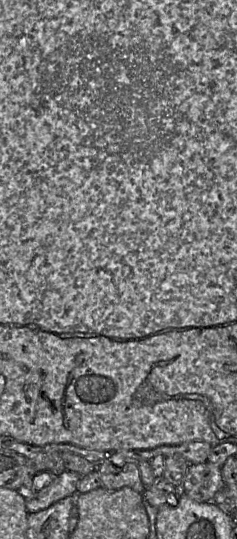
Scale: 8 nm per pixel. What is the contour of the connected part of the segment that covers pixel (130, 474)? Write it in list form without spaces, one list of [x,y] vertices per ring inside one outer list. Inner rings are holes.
[[[109,460],[100,462],[97,471],[103,487],[107,490],[119,490],[127,487],[142,494],[146,487],[141,480],[138,462],[127,462],[123,466],[115,466]]]

